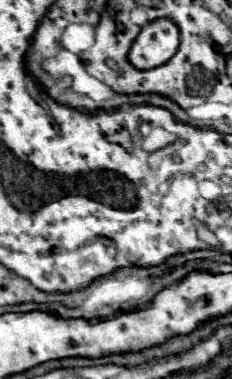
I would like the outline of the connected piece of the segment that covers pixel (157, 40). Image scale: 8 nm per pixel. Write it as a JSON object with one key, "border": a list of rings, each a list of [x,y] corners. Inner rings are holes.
{"border":[[[167,19],[151,21],[141,29],[129,49],[129,63],[139,71],[149,71],[165,65],[179,47],[179,29]]]}

